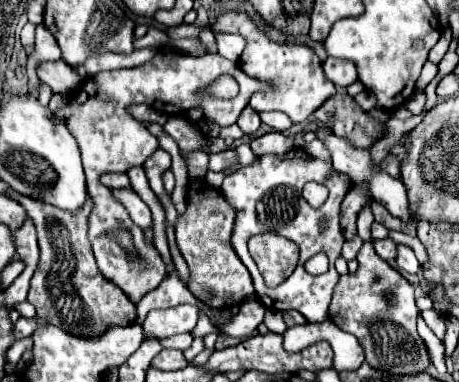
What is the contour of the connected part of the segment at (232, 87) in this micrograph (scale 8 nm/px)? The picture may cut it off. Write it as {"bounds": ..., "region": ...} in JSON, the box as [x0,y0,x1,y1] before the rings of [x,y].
{"bounds":[208,75,238,99],"region":[[[220,75],[216,77],[210,85],[208,85],[208,93],[214,95],[214,97],[220,97],[220,99],[226,99],[226,97],[234,97],[238,93],[238,83],[234,77],[230,75]]]}

